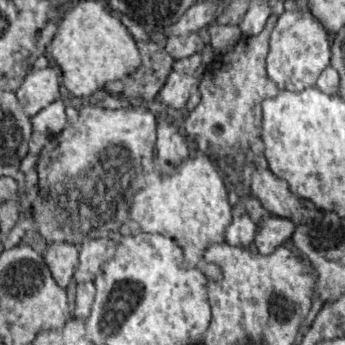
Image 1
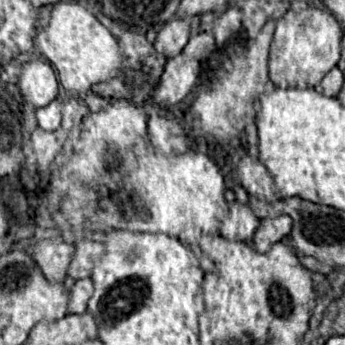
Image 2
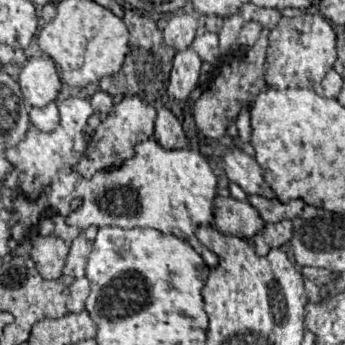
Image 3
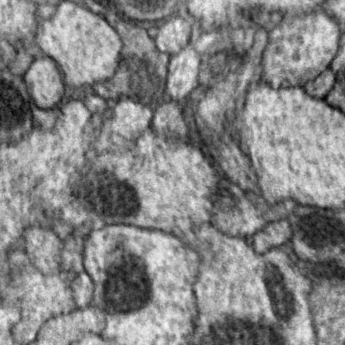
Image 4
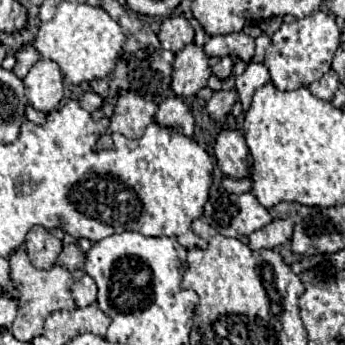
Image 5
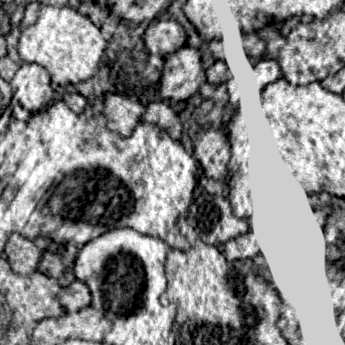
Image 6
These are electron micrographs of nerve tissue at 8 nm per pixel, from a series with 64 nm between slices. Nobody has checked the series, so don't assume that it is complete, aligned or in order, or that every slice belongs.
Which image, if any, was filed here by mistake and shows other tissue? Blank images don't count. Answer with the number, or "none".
none

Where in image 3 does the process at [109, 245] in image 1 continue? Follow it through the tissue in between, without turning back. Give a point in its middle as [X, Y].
[79, 252]

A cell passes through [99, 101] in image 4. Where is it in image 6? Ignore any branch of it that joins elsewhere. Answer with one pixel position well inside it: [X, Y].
[76, 102]

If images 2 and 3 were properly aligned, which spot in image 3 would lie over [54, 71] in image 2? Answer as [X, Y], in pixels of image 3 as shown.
[57, 69]

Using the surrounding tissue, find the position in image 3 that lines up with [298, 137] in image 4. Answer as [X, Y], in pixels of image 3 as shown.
[314, 139]

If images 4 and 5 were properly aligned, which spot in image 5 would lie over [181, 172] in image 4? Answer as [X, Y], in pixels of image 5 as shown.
[184, 174]

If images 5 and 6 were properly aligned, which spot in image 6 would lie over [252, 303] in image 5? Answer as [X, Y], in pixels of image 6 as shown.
[225, 315]

